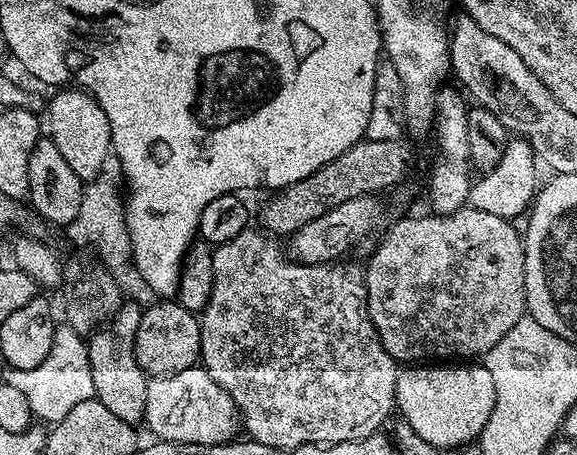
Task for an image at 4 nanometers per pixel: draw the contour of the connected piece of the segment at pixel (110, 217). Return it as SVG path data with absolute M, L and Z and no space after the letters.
M100 175L94 180L85 182L80 197L80 210L77 211L77 219L71 222L68 231L80 237L94 250L97 260L109 271L112 279L116 281L123 298L134 301L140 306L153 304L156 294L152 291L144 275L135 267L131 255L130 236L128 235L124 205L122 197L118 195L116 185L112 178Z

